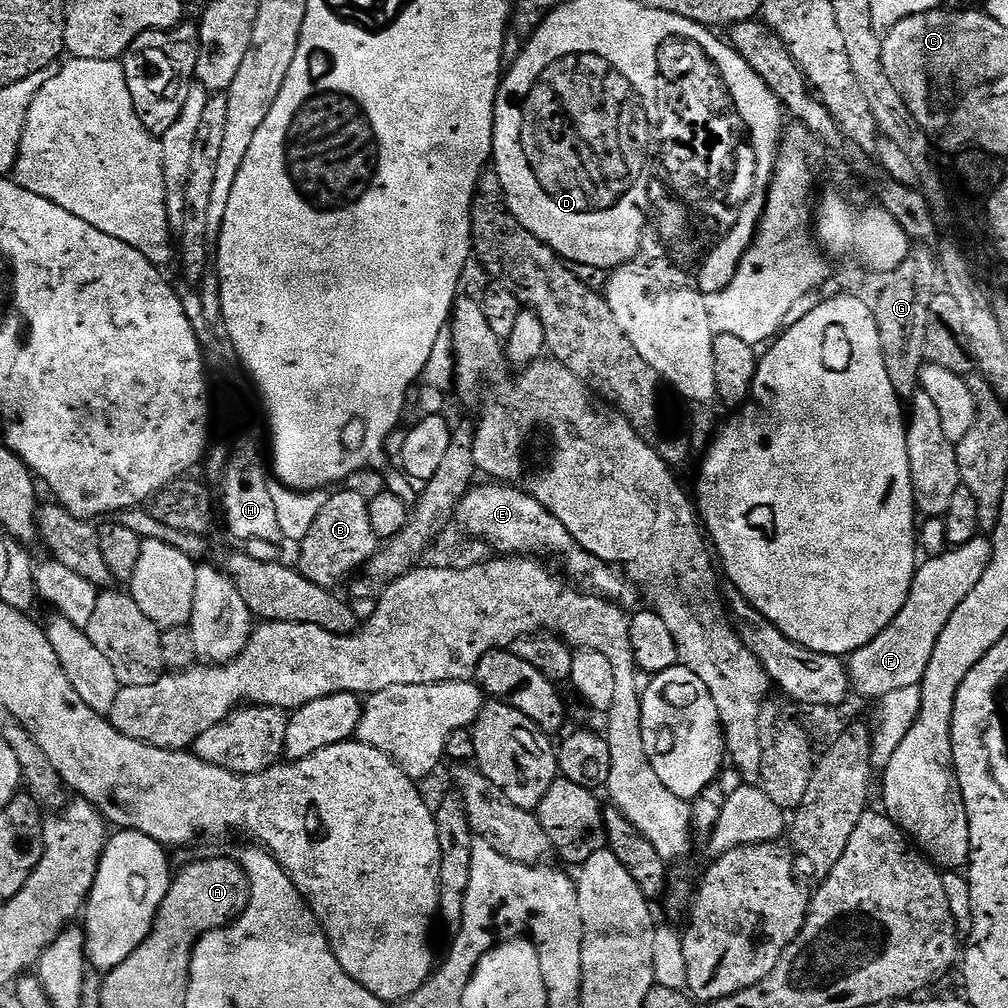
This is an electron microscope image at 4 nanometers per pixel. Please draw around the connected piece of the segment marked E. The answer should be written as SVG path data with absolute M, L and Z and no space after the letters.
M504 482L484 483L488 484L477 483L468 489L468 493L460 499L460 505L456 507L455 519L458 524L460 520L461 526L470 535L477 536L480 540L485 540L496 551L493 553L503 554L505 557L530 556L533 558L548 558L544 556L548 556L553 552L554 555L560 556L565 570L577 580L575 583L583 586L589 593L603 596L605 600L611 600L613 604L618 604L625 610L635 609L637 607L635 604L641 603L641 593L631 580L621 575L613 565L594 558L585 548L578 546L576 539L566 530L566 526L562 526L562 522L558 522L558 518L554 518L554 514L550 514L550 510L543 508L527 491L519 492L516 486L509 486Z

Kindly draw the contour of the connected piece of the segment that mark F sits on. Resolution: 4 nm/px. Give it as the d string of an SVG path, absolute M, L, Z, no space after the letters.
M983 535L975 536L965 544L949 547L941 556L927 557L917 567L908 600L890 626L886 626L878 638L847 657L851 691L855 695L857 692L860 696L869 696L872 702L876 702L886 694L894 694L894 690L920 684L926 674L926 666L930 666L934 646L946 622L950 622L950 614L954 614L966 594L978 586L991 557L992 541Z

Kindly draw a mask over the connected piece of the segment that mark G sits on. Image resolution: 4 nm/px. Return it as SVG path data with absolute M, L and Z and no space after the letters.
M928 246L909 247L906 262L898 270L887 273L880 293L874 299L878 338L882 342L882 362L886 362L886 374L890 374L890 386L896 395L911 397L920 388L920 371L926 363L924 343L926 342L927 314L936 280L938 284L938 256Z

